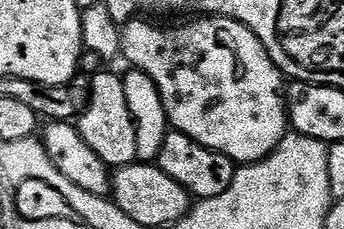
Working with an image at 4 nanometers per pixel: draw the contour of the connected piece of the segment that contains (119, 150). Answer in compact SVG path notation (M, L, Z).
M100 70L90 77L91 101L82 109L77 120L81 138L89 142L89 147L114 170L137 161L137 130L129 114L129 102L125 102L125 86L122 75Z

